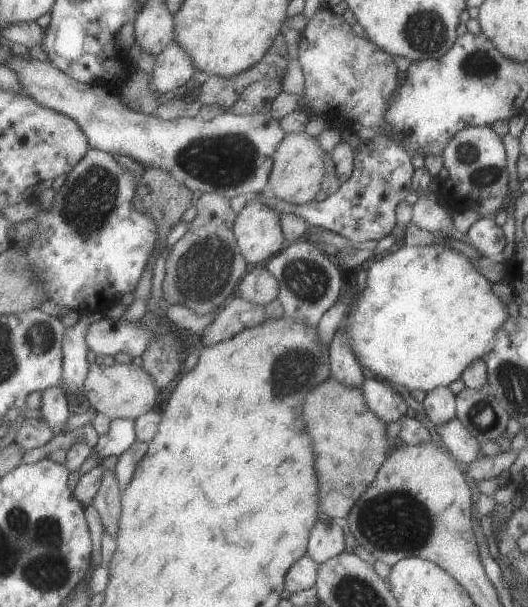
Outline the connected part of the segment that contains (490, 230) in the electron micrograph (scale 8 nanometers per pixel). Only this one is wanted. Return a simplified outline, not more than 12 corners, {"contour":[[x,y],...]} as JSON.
{"contour":[[489,213],[470,227],[466,241],[490,259],[507,244],[501,220]]}

